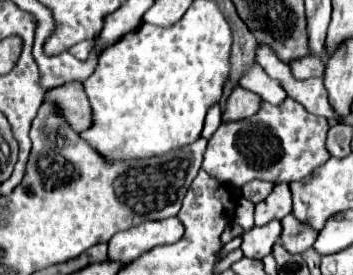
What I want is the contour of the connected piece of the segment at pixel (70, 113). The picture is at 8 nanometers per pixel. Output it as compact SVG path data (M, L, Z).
M65 84L53 90L47 90L43 102L55 104L65 122L69 122L71 130L83 132L91 126L91 106L83 92L81 84Z

